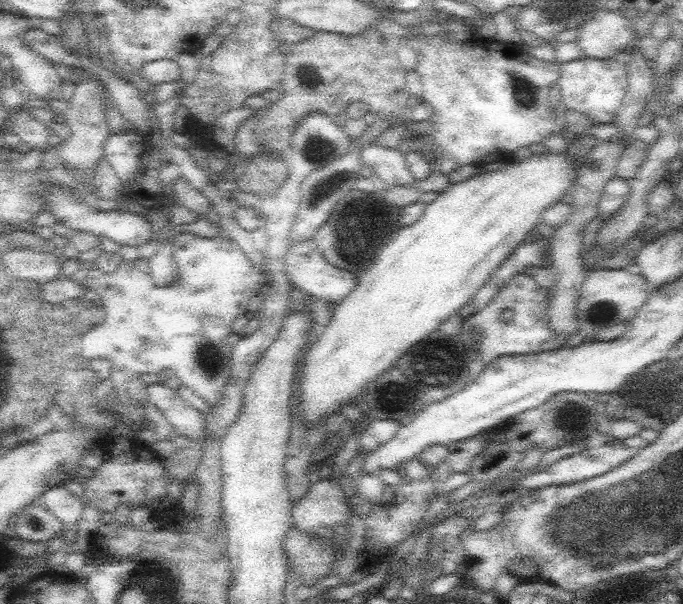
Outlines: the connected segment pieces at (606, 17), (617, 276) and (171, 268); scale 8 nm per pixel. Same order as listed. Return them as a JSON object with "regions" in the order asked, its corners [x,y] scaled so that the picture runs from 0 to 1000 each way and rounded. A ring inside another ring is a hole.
{"regions":[[[[877,17],[854,43],[845,46],[845,76],[857,96],[892,99],[912,86],[930,63],[927,40],[906,17]]],[[[868,447],[859,450],[854,474],[845,483],[842,497],[842,530],[845,553],[854,556],[854,566],[868,566],[874,550],[889,540],[900,540],[915,530],[927,530],[936,510],[947,500],[947,464],[933,447]]],[[[245,397],[245,404],[236,404],[227,424],[218,427],[218,454],[224,457],[227,470],[233,477],[262,470],[262,444],[256,440],[256,411],[253,397]]]]}

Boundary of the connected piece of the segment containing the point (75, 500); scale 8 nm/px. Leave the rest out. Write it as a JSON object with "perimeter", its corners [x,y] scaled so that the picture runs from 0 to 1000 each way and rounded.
{"perimeter":[[[78,805],[63,815],[54,828],[60,838],[66,838],[78,854],[83,854],[92,864],[92,877],[98,881],[104,871],[110,871],[119,861],[122,851],[122,821],[107,821],[101,818],[101,805]]]}

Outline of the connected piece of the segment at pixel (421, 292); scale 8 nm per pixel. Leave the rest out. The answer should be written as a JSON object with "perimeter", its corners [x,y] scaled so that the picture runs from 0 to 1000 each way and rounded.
{"perimeter":[[[801,252],[801,255],[792,255],[792,258],[780,258],[780,255],[777,255],[777,258],[772,258],[769,265],[763,265],[763,268],[757,268],[757,272],[751,272],[751,268],[745,265],[745,275],[742,275],[742,278],[731,278],[731,281],[725,281],[725,285],[707,285],[707,288],[701,285],[698,291],[690,291],[690,295],[684,295],[684,298],[678,298],[678,301],[669,301],[669,305],[657,308],[652,318],[640,321],[640,328],[637,328],[631,338],[625,338],[622,351],[613,358],[611,368],[605,368],[602,374],[587,377],[587,381],[581,384],[581,391],[575,391],[575,394],[567,401],[567,411],[561,411],[561,414],[555,414],[555,421],[549,421],[549,434],[531,450],[529,460],[523,460],[517,483],[511,483],[511,487],[505,490],[505,497],[499,497],[499,503],[493,503],[490,513],[482,517],[482,526],[476,530],[476,546],[470,550],[467,563],[461,563],[461,570],[458,570],[458,573],[452,576],[452,583],[447,586],[447,603],[444,603],[444,609],[438,609],[441,626],[432,629],[432,632],[438,632],[438,646],[441,646],[441,656],[438,656],[438,685],[441,685],[441,699],[444,699],[447,712],[455,715],[458,709],[476,702],[476,695],[479,695],[482,689],[499,682],[499,675],[502,675],[505,669],[523,666],[523,662],[537,649],[540,636],[549,636],[549,632],[555,629],[555,623],[561,623],[561,619],[564,619],[587,589],[593,589],[608,570],[613,570],[616,563],[625,563],[637,546],[643,546],[643,540],[646,540],[654,526],[660,526],[660,523],[663,523],[666,517],[672,517],[684,500],[690,500],[690,497],[695,493],[695,487],[701,483],[701,477],[704,477],[713,464],[719,464],[719,457],[728,450],[728,444],[745,427],[745,421],[748,421],[766,397],[777,397],[777,394],[783,391],[786,374],[795,371],[795,354],[801,351],[801,344],[810,341],[813,334],[821,334],[824,325],[839,315],[839,305],[842,305],[845,291],[848,291],[848,278],[851,278],[851,275],[854,275],[854,272],[845,275],[845,268],[836,265],[830,252],[827,252],[827,255],[804,255],[804,252]]]}

